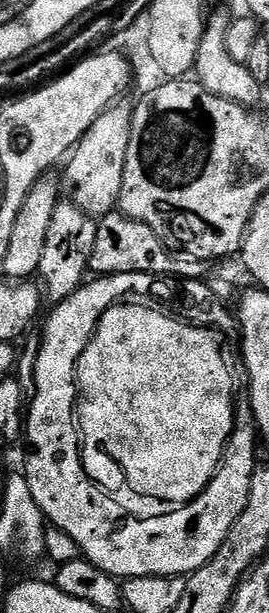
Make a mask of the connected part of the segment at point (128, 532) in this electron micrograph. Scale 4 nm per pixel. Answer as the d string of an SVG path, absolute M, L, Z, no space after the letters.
M129 274L91 278L76 292L69 294L69 298L65 298L50 309L51 317L43 328L37 354L35 390L25 412L25 444L31 447L31 453L27 456L25 475L33 498L46 519L54 527L65 530L65 534L69 534L69 538L77 542L80 553L93 566L116 578L188 577L201 566L205 566L205 562L209 562L213 554L217 554L217 550L221 550L221 542L225 542L229 530L233 530L237 518L241 518L241 514L247 508L251 484L241 484L244 461L237 456L227 456L219 471L209 482L209 486L196 500L189 500L186 504L171 510L175 512L167 512L164 516L157 516L157 506L170 505L169 496L139 492L135 485L127 480L127 476L123 476L123 480L119 480L115 488L103 484L100 480L94 482L89 478L83 465L81 433L77 423L79 359L81 354L85 354L85 346L89 346L99 325L99 319L115 304L124 303L130 297L127 295L134 290L135 283L136 281Z

